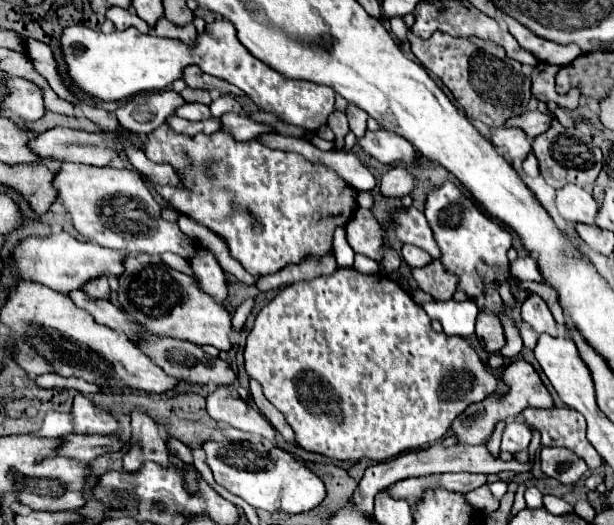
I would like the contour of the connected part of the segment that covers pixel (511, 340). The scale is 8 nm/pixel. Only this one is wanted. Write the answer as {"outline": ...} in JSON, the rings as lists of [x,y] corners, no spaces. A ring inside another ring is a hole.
{"outline":[[[500,315],[500,321],[504,325],[504,331],[506,331],[506,345],[500,349],[500,355],[504,357],[516,357],[522,349],[522,339],[518,335],[518,329],[514,327],[512,319],[508,315]]]}

